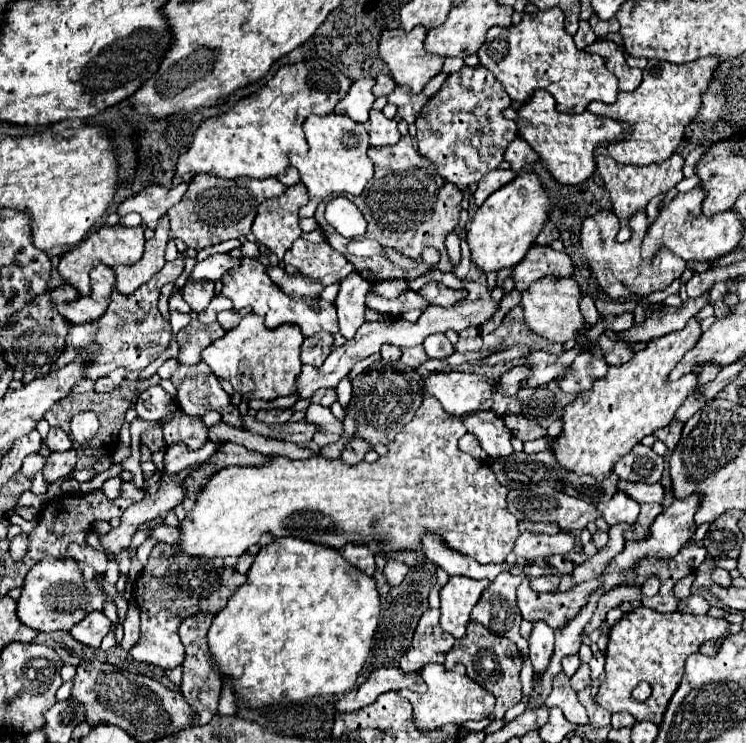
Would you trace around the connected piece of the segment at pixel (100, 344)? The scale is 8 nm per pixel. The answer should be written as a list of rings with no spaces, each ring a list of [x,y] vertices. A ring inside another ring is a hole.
[[[175,259],[173,263],[165,263],[165,267],[151,277],[149,283],[141,285],[135,293],[123,295],[119,291],[113,291],[109,309],[105,311],[103,317],[97,321],[91,321],[87,325],[71,325],[67,333],[67,349],[75,349],[81,353],[91,353],[93,359],[87,365],[87,377],[91,381],[97,381],[99,377],[105,377],[109,371],[115,367],[123,367],[127,371],[141,371],[145,369],[151,361],[155,361],[161,351],[167,349],[171,331],[177,334],[183,327],[191,321],[189,314],[170,310],[170,325],[163,319],[163,315],[157,309],[157,299],[161,293],[161,287],[165,283],[177,281],[177,277],[183,273],[183,261]]]

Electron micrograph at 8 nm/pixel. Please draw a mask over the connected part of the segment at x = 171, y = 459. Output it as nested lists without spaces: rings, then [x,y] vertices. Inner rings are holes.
[[[207,441],[197,451],[191,451],[185,443],[175,443],[175,445],[167,447],[167,451],[165,451],[165,471],[173,475],[173,473],[187,469],[189,465],[205,463],[215,451],[217,451],[217,445],[213,441]]]

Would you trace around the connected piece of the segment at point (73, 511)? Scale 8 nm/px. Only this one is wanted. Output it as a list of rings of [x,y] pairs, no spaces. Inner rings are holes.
[[[129,481],[122,483],[121,497],[117,497],[115,501],[109,501],[103,491],[99,489],[97,493],[79,493],[79,495],[63,495],[57,497],[49,503],[49,507],[45,507],[45,511],[41,513],[41,521],[39,525],[29,533],[29,553],[43,553],[43,555],[53,555],[53,557],[65,557],[67,545],[71,541],[77,543],[85,543],[87,531],[91,529],[95,519],[113,519],[113,517],[121,516],[123,511],[141,501],[145,495],[141,491],[137,491],[137,487]]]

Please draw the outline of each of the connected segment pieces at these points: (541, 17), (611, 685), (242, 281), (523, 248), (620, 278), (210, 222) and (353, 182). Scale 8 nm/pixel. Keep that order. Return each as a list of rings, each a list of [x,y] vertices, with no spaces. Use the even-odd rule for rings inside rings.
[[[551,7],[547,11],[525,13],[519,25],[491,27],[477,53],[481,65],[493,71],[511,99],[521,103],[537,89],[549,91],[561,113],[583,113],[595,99],[613,103],[617,99],[617,77],[605,69],[603,57],[575,47],[573,37],[563,29],[563,19],[563,11],[559,7]]]
[[[637,607],[631,613],[625,613],[609,633],[605,679],[599,685],[597,703],[609,713],[629,711],[637,721],[651,721],[659,725],[683,677],[685,659],[691,653],[697,653],[699,645],[707,639],[721,639],[727,629],[729,623],[725,619],[711,619],[707,615],[659,613],[647,607]],[[641,681],[647,681],[653,687],[651,697],[643,702],[633,699],[631,695]]]
[[[243,257],[241,259],[241,267],[233,269],[231,273],[227,273],[223,277],[223,295],[229,297],[235,305],[235,309],[243,309],[243,307],[251,307],[255,315],[261,315],[265,319],[265,325],[269,329],[277,329],[279,325],[299,325],[303,337],[311,337],[319,331],[327,331],[331,335],[335,335],[339,331],[337,327],[337,315],[335,315],[335,305],[329,301],[321,301],[321,311],[315,313],[309,309],[307,303],[303,301],[293,301],[289,295],[285,295],[265,273],[265,267],[257,261],[257,259],[249,259]]]
[[[521,173],[509,185],[495,191],[475,211],[467,227],[467,245],[473,265],[483,273],[515,267],[527,255],[527,249],[535,243],[543,223],[549,219],[549,209],[549,197],[533,173]]]
[[[611,211],[595,213],[593,217],[585,219],[585,223],[581,227],[581,247],[587,255],[587,263],[593,269],[593,273],[597,275],[599,285],[605,289],[605,293],[611,299],[645,297],[645,295],[651,295],[655,291],[663,291],[675,279],[679,279],[681,273],[687,267],[685,261],[679,261],[679,257],[675,257],[675,253],[667,253],[667,249],[661,249],[651,261],[643,261],[641,241],[647,233],[647,225],[649,225],[647,213],[645,211],[635,213],[635,217],[631,219],[633,235],[627,243],[617,243],[615,241],[615,235],[619,231],[619,221],[617,221],[615,213],[611,213]]]
[[[199,173],[191,179],[189,189],[183,195],[183,199],[179,201],[179,205],[173,205],[167,211],[167,215],[171,219],[171,233],[173,233],[173,237],[179,237],[181,241],[187,243],[187,247],[191,247],[195,251],[211,247],[219,241],[239,239],[239,237],[243,237],[251,231],[251,223],[257,215],[257,207],[271,197],[279,197],[283,191],[285,191],[285,185],[281,185],[275,177],[269,177],[269,179],[251,179],[251,177],[223,179],[223,177],[215,177],[215,175],[209,175],[209,173]]]
[[[311,115],[303,123],[303,131],[309,143],[305,157],[291,157],[291,165],[299,171],[301,183],[309,189],[309,203],[299,210],[300,218],[313,217],[317,205],[329,195],[361,195],[367,181],[373,175],[373,163],[367,157],[369,135],[361,123],[347,119],[345,115]]]

